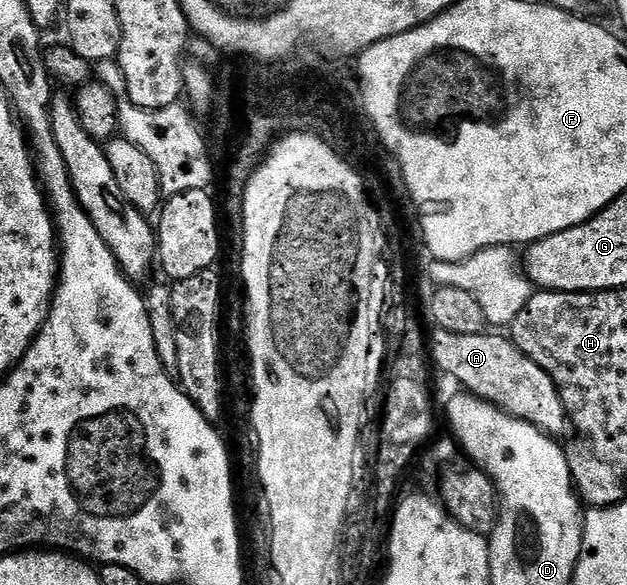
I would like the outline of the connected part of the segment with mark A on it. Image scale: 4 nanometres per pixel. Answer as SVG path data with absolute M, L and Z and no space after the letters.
M434 328L428 334L428 354L433 365L437 369L439 366L448 377L455 378L463 391L499 406L505 414L540 428L555 440L565 439L565 434L571 433L572 423L552 376L548 376L536 360L524 356L524 352L520 352L517 344L505 333L460 336L460 332Z

